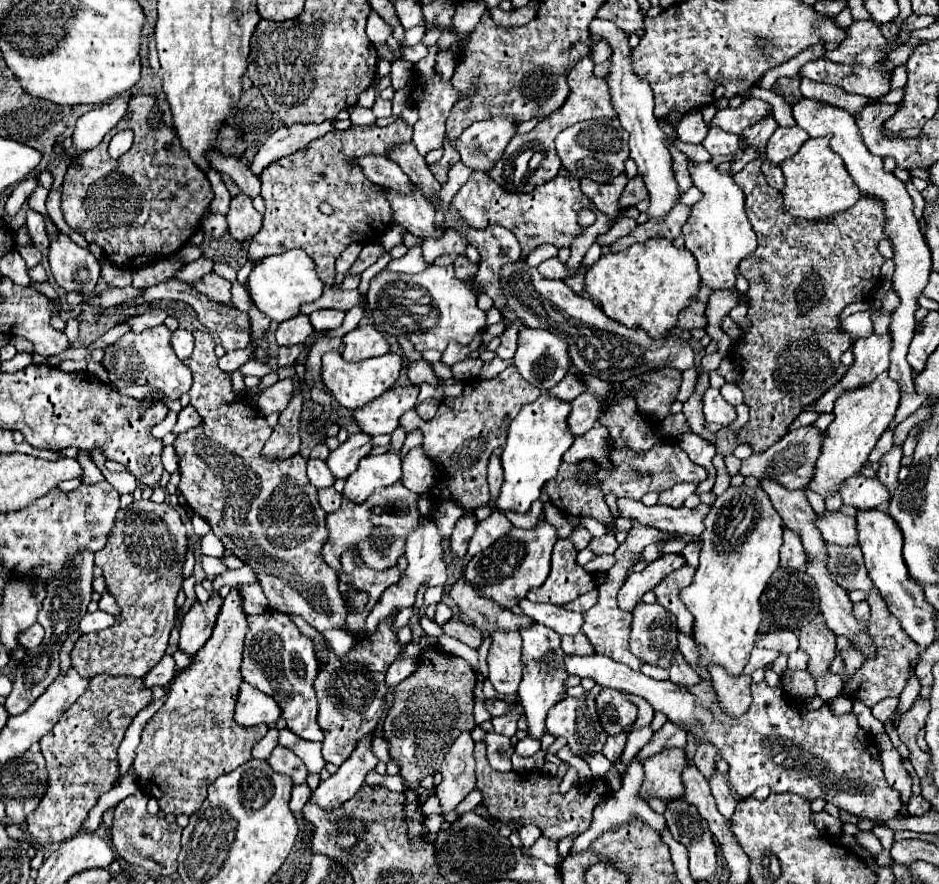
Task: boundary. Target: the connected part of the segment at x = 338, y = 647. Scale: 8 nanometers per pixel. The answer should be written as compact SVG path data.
M337 628L337 630L325 630L325 632L322 632L321 634L325 636L325 640L331 644L333 652L335 652L337 656L347 654L347 652L353 648L353 642L357 642L357 636L345 632L343 628Z

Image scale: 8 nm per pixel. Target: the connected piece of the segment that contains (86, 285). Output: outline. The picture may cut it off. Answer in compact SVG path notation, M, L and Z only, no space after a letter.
M59 232L55 238L49 238L47 258L55 282L65 292L93 294L95 282L87 276L87 260L95 260L95 256L87 248L77 246L69 236Z

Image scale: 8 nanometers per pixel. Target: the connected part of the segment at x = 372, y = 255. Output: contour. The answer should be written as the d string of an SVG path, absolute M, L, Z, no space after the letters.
M381 244L364 245L357 260L355 260L355 264L349 268L349 274L361 274L365 268L369 268L369 266L371 266L375 260L381 257L381 254L383 254Z

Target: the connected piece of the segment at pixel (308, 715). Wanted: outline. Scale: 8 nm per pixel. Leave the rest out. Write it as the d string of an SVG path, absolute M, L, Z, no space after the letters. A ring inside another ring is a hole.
M265 610L263 614L247 616L249 630L245 636L243 680L257 686L261 692L269 694L279 710L281 718L287 720L287 728L303 740L321 742L323 732L317 726L317 698L313 694L313 678L319 670L319 660L315 656L313 640L301 634L301 630L291 622L291 618L277 610Z

